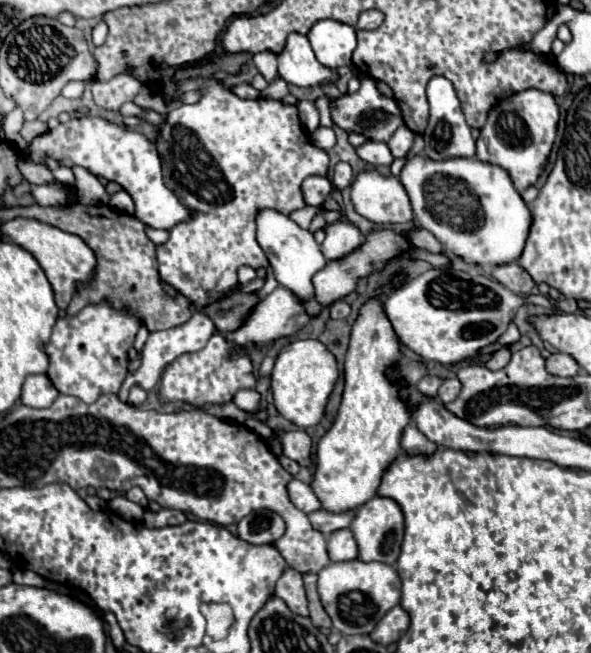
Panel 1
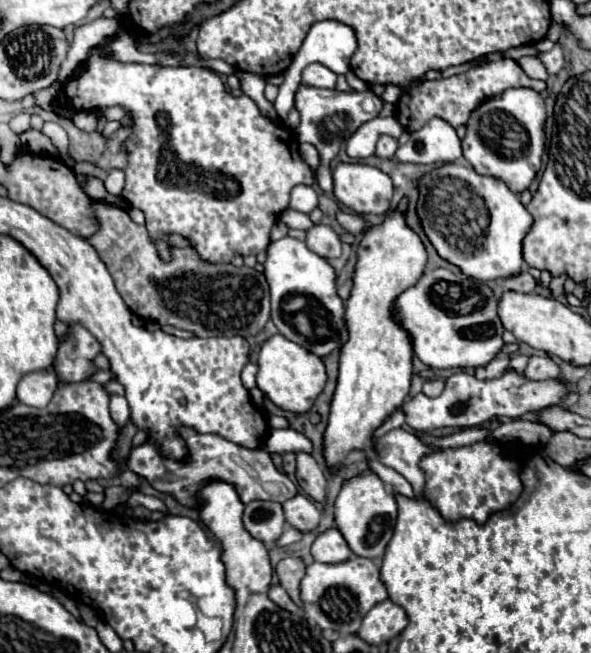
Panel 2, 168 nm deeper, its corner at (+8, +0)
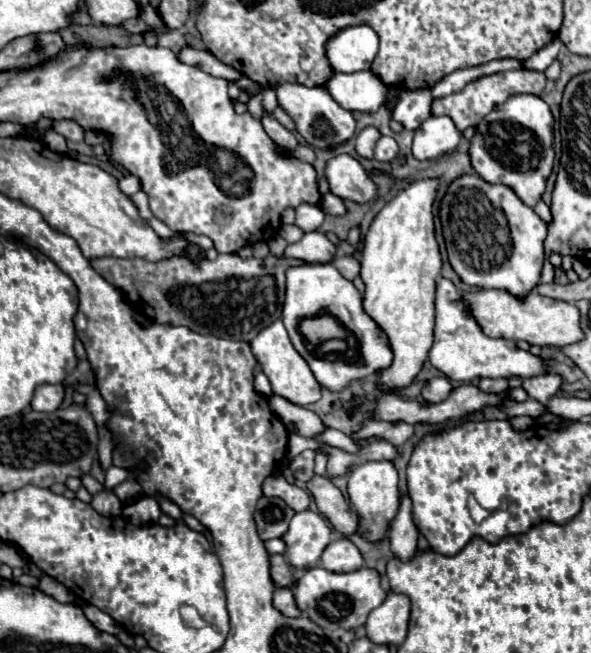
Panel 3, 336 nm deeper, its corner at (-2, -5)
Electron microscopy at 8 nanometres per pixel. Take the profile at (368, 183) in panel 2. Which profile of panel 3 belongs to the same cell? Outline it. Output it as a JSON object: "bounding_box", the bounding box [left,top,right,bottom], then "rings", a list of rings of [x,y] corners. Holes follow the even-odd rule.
{"bounding_box":[324,155,376,203],"rings":[[[336,155],[326,161],[324,177],[328,179],[330,191],[342,199],[366,203],[376,197],[376,185],[364,167],[350,155]]]}

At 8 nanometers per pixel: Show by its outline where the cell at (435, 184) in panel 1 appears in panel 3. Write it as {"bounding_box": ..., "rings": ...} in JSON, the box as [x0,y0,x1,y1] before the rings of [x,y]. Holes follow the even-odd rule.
{"bounding_box":[440,175,546,299],"rings":[[[462,175],[448,187],[440,205],[442,233],[452,269],[462,283],[502,289],[524,299],[538,283],[544,255],[546,223],[506,185],[492,185],[480,175]]]}

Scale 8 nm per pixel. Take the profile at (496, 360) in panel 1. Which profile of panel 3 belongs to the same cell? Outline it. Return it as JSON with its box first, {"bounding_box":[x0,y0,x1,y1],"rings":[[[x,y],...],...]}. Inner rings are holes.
{"bounding_box":[478,379,508,393],"rings":[[[480,379],[478,387],[484,393],[504,393],[508,391],[508,381],[506,379]]]}

